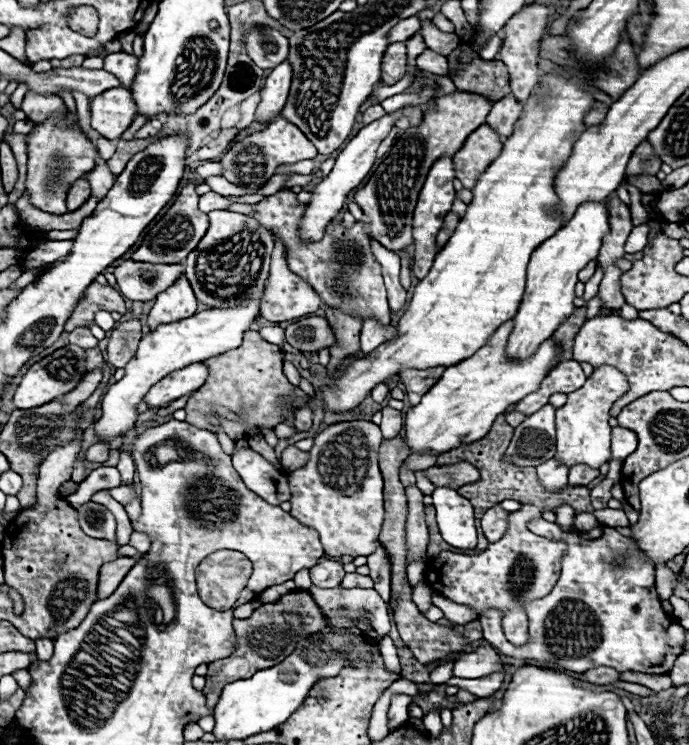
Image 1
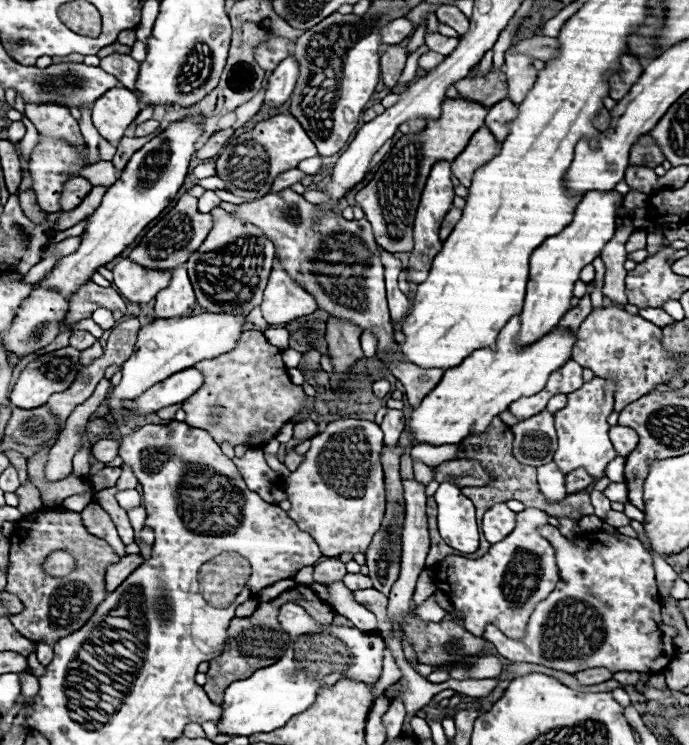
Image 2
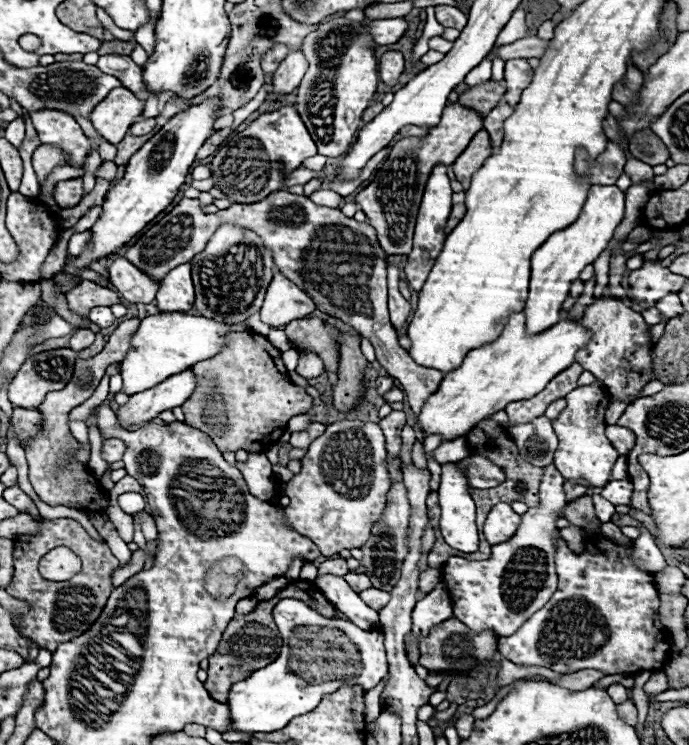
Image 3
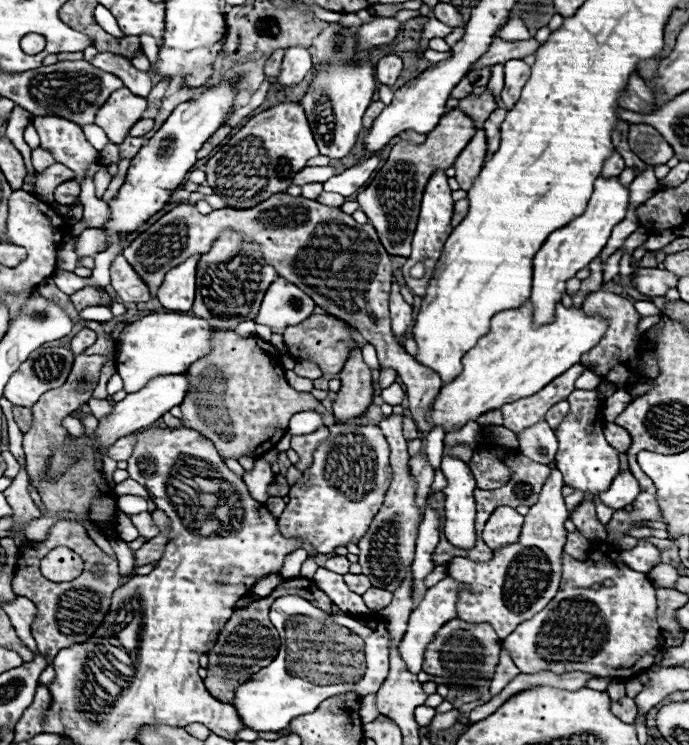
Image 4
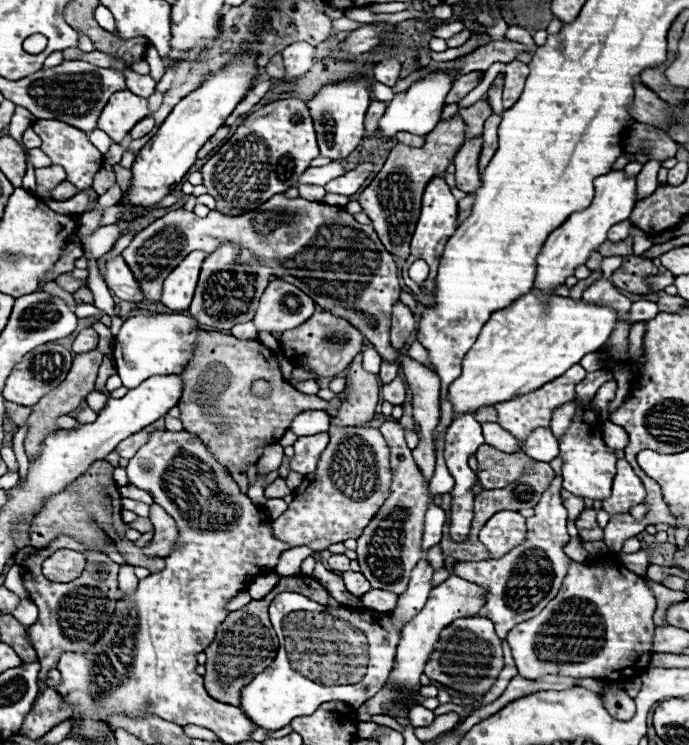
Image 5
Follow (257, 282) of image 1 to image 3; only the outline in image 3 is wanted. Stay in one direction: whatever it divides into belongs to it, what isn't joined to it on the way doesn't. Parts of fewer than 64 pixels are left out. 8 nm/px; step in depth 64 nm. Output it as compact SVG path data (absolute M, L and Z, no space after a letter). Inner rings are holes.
M222 224L214 232L206 250L192 258L192 280L196 286L194 306L198 314L214 320L226 320L234 326L246 322L260 310L264 292L274 278L272 268L270 252L254 232L234 224Z

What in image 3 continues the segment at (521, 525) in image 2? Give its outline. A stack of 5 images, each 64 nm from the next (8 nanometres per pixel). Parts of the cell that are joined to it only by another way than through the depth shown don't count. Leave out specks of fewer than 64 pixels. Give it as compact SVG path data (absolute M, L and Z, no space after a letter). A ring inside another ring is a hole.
M554 464L546 466L540 484L540 506L528 508L528 512L522 514L520 528L512 540L492 546L492 556L488 560L478 562L452 556L442 566L442 580L452 592L454 616L474 632L492 628L498 636L510 636L556 592L558 576L554 556L556 538L560 534L556 520L562 518L566 506L562 484L564 478Z

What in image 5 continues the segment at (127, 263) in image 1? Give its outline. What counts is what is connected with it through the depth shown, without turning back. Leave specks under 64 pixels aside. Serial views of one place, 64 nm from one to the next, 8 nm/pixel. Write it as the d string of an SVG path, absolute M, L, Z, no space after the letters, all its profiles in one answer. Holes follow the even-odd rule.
M114 256L114 258L106 260L104 280L106 280L108 288L114 292L114 296L118 296L120 300L140 302L144 298L144 296L140 296L140 288L122 256Z

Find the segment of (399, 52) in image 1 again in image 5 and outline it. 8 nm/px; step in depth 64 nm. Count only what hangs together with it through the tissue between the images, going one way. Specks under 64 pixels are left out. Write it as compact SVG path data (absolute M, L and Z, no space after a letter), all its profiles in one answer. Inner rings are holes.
M382 60L382 62L376 64L376 68L374 68L374 80L382 82L382 84L386 84L386 86L396 84L398 74L400 74L400 62L398 62L398 60Z

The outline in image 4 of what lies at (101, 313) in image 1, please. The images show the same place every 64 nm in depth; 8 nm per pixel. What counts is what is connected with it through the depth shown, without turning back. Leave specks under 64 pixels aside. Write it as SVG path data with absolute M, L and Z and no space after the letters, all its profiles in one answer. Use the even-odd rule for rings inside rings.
M88 306L80 310L82 320L96 320L96 322L108 322L112 318L112 312L104 306Z

